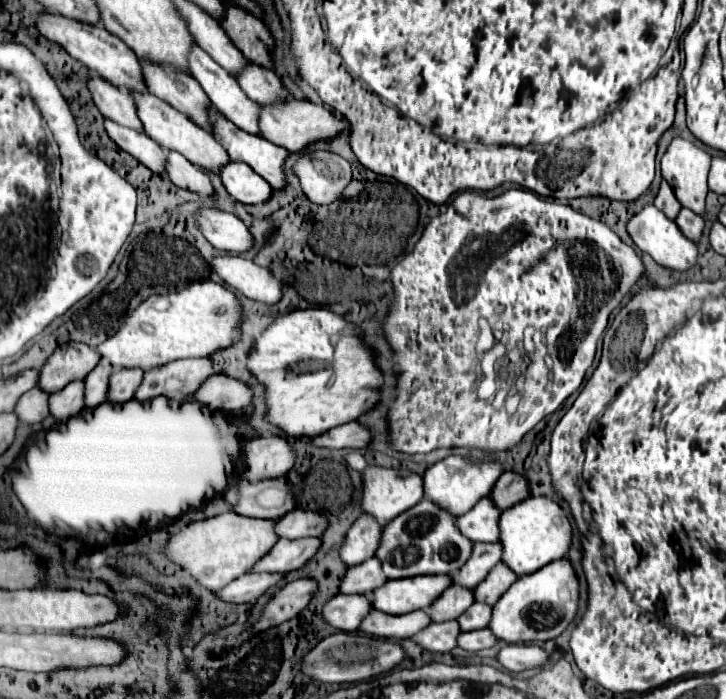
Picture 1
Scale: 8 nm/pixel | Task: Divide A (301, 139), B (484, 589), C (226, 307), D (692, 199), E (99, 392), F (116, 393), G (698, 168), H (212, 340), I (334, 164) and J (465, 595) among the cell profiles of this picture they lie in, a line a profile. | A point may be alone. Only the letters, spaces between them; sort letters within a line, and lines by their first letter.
A
B
C H
D G
E
F
I
J

